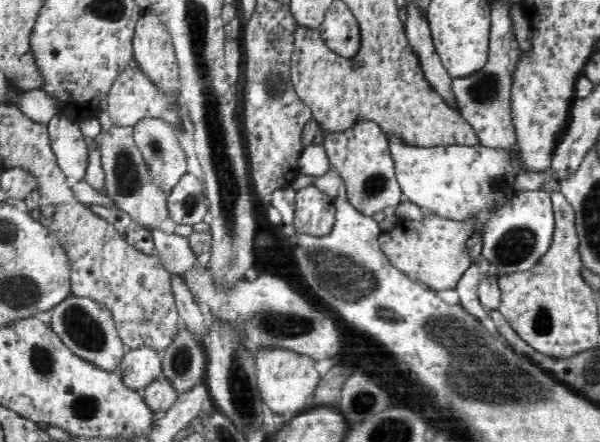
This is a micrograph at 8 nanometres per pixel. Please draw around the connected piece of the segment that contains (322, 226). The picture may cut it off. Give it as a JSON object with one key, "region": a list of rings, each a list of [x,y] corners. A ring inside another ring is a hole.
{"region":[[[315,184],[307,185],[296,192],[294,223],[288,231],[321,237],[332,231],[335,219],[333,198]]]}

